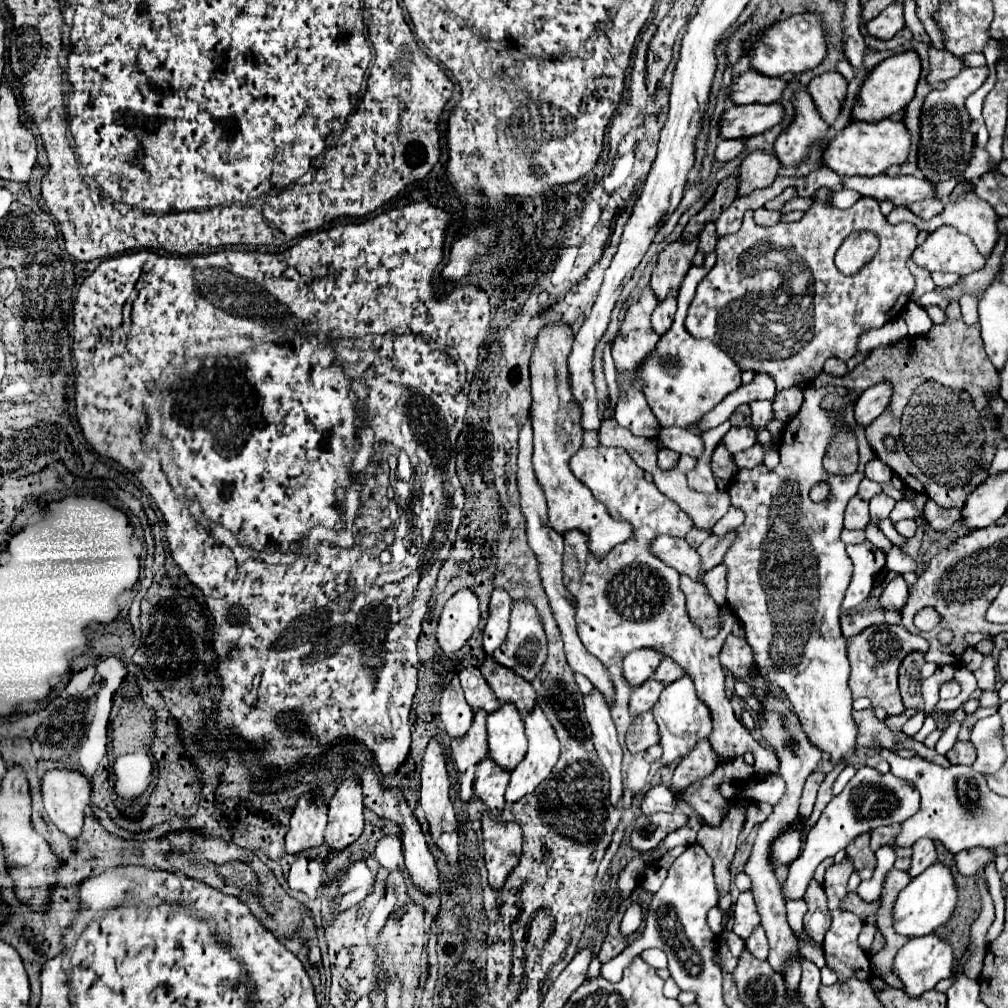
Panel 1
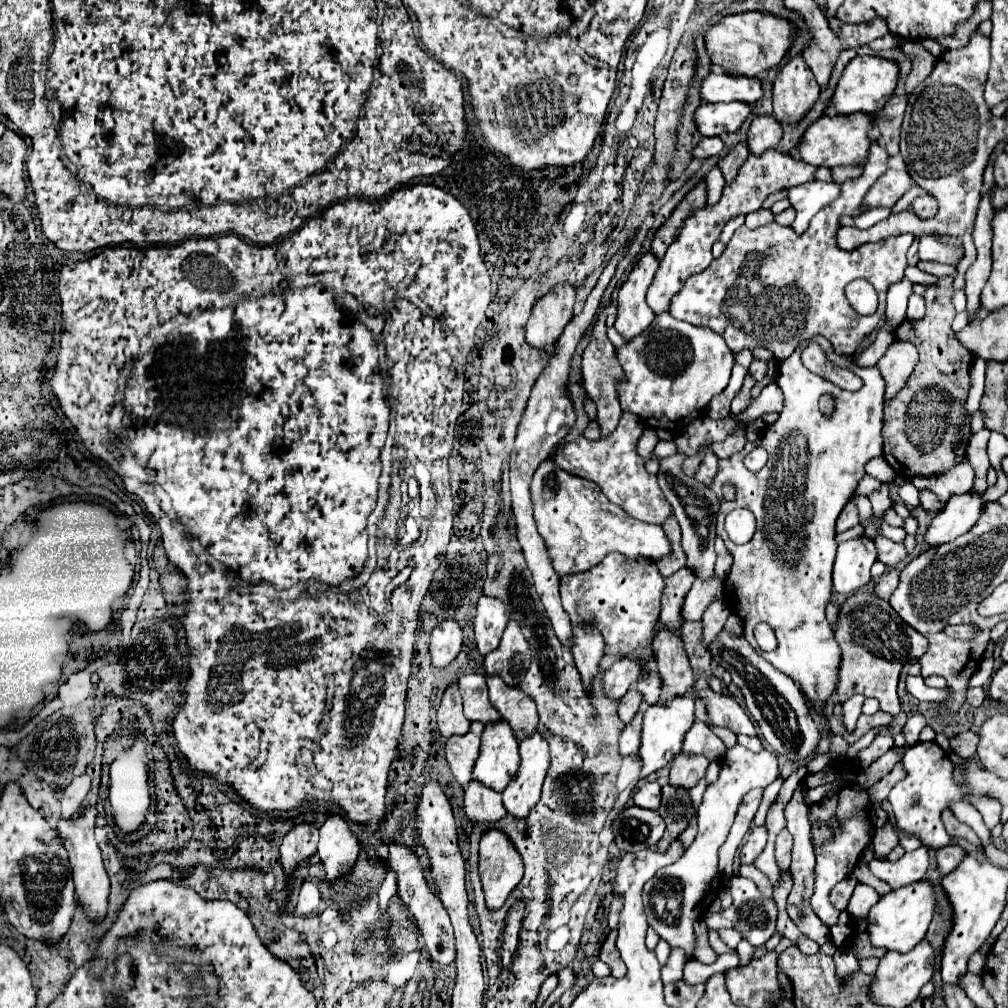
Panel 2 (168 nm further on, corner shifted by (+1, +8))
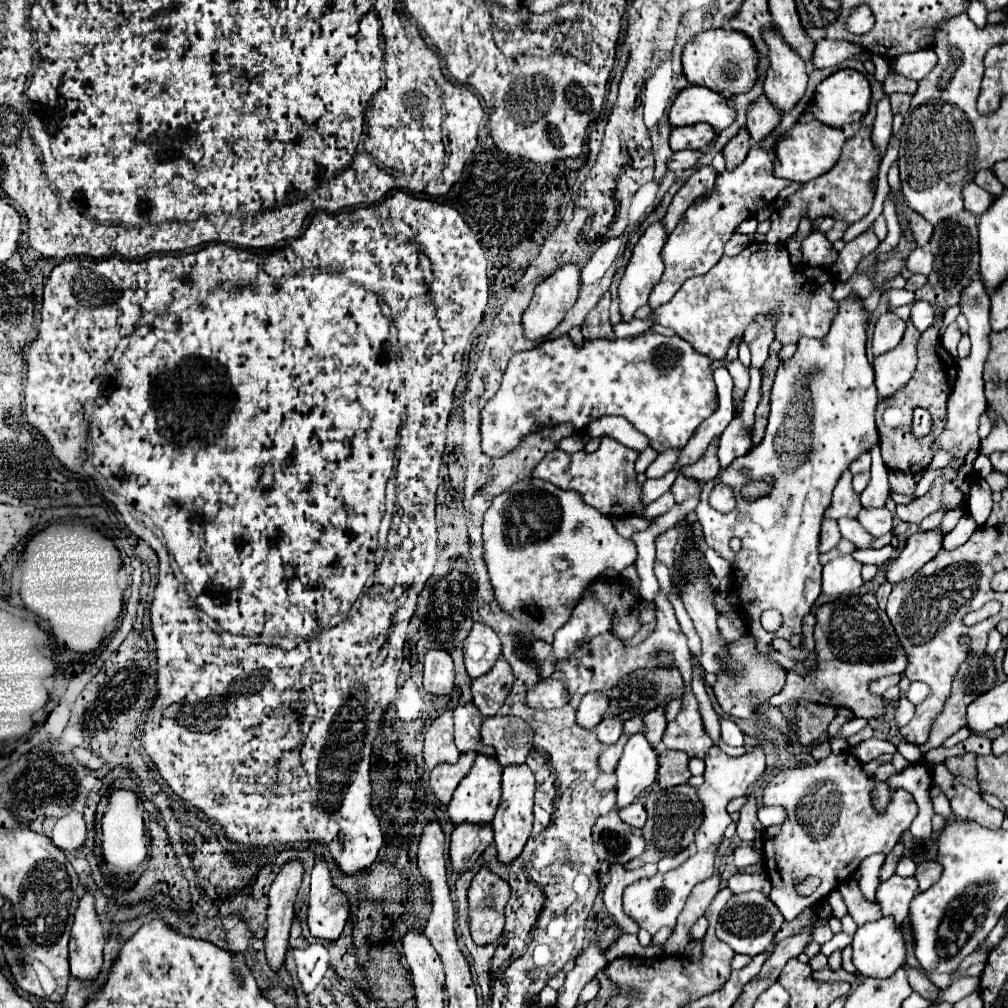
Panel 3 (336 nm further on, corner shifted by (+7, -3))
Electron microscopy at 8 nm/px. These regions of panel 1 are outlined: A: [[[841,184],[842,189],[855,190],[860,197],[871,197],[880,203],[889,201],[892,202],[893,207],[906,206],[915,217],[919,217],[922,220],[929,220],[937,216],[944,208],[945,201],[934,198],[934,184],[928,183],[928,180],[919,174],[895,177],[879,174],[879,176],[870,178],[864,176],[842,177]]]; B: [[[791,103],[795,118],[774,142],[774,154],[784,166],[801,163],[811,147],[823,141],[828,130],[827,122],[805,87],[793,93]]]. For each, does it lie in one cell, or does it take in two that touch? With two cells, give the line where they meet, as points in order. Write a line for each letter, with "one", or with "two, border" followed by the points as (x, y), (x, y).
A: two, border (933, 197), (924, 197), (906, 206)
B: one

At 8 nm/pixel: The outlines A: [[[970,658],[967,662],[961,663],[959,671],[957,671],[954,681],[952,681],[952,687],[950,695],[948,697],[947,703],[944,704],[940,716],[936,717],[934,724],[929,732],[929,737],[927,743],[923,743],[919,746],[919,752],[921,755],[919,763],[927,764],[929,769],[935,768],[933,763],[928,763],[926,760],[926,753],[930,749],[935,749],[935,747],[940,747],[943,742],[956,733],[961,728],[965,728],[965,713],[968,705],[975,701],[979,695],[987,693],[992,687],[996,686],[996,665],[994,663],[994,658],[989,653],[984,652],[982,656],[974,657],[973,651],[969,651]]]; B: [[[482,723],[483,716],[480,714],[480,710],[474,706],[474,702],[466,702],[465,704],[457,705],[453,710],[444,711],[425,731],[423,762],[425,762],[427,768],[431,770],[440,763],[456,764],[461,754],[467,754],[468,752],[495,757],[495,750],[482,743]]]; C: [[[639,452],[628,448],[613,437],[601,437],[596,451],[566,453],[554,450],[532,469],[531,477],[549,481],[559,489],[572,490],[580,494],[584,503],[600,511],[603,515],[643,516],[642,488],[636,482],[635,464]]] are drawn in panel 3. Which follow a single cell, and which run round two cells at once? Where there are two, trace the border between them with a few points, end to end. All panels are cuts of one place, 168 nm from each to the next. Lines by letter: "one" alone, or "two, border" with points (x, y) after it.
A: one
B: two, border (453, 710), (452, 723), (454, 731), (452, 738), (455, 747), (461, 753)
C: one

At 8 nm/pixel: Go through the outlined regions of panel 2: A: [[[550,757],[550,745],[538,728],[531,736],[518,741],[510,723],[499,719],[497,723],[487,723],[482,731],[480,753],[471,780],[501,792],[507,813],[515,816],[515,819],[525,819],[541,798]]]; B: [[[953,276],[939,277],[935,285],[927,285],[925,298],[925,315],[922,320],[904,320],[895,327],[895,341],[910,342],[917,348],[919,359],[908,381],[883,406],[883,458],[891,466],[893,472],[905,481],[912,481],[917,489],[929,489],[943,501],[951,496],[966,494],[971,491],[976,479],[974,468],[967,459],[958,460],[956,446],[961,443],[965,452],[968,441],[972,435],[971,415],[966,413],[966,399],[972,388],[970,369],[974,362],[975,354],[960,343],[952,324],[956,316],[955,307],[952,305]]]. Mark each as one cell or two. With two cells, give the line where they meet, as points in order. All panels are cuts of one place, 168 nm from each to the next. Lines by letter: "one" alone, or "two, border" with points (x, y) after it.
A: two, border (519, 741), (518, 755), (520, 759), (518, 767), (514, 775), (500, 791)
B: two, border (960, 462), (944, 474), (929, 477), (916, 476), (910, 480)

